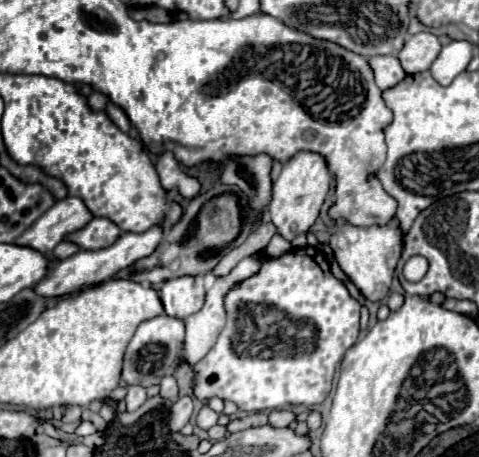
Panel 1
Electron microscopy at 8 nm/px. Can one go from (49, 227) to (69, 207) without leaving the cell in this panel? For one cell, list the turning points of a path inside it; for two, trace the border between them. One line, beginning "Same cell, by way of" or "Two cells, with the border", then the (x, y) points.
Same cell, by way of (54, 215)

